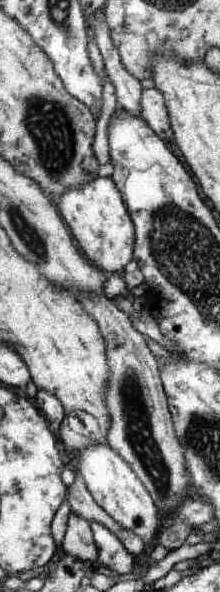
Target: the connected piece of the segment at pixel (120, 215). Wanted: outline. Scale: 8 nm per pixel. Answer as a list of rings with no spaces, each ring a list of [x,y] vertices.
[[[96,178],[88,185],[68,190],[62,194],[58,210],[73,231],[78,246],[98,269],[106,274],[122,272],[122,268],[132,260],[134,226],[121,193],[110,178]]]

